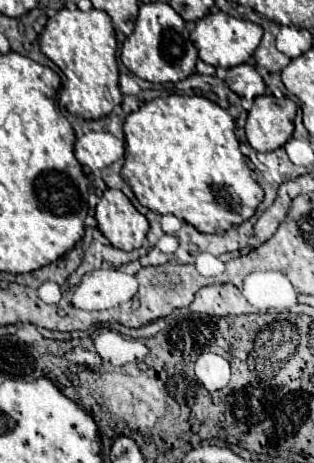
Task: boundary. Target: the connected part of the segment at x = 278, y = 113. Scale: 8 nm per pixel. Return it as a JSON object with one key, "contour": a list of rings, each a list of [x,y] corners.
{"contour":[[[255,97],[245,123],[245,133],[251,147],[255,151],[273,151],[283,147],[293,133],[295,113],[297,105],[287,97]]]}

